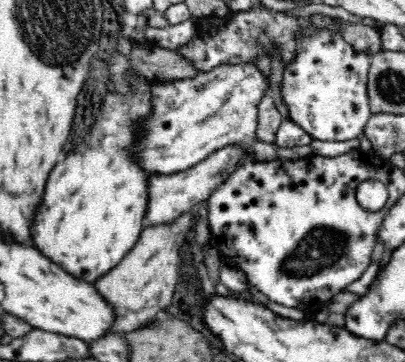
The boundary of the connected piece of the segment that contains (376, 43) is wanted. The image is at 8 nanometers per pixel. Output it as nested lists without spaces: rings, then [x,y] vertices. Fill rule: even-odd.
[[[352,18],[339,25],[339,33],[354,49],[366,55],[384,51],[381,35],[370,26],[357,23]]]

